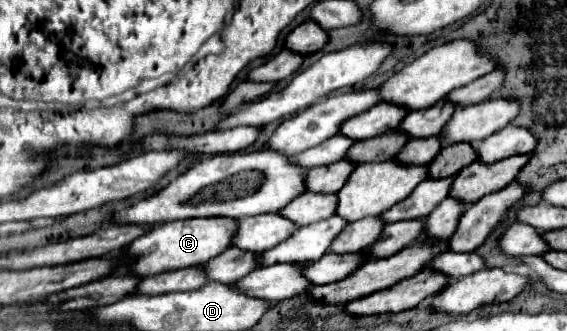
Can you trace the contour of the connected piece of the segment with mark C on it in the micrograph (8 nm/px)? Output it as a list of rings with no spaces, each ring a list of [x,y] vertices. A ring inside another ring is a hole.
[[[195,218],[195,220],[175,220],[155,226],[151,232],[143,234],[139,240],[129,244],[123,252],[131,252],[135,256],[135,264],[131,268],[123,268],[123,272],[133,272],[137,276],[153,276],[167,270],[179,270],[187,266],[203,266],[207,260],[219,256],[229,246],[233,246],[233,238],[237,234],[237,220],[233,218]]]

